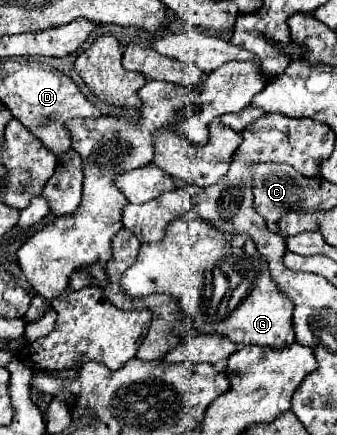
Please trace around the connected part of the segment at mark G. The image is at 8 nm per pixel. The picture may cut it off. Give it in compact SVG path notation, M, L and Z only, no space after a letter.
M194 211L174 219L166 227L166 235L158 243L142 243L134 265L122 277L122 291L134 297L148 297L154 293L168 293L180 301L184 321L176 325L184 339L192 333L220 333L230 337L238 347L260 345L260 347L288 347L294 343L292 329L292 299L278 289L272 281L266 259L254 247L254 241L242 233L224 233L206 223Z

